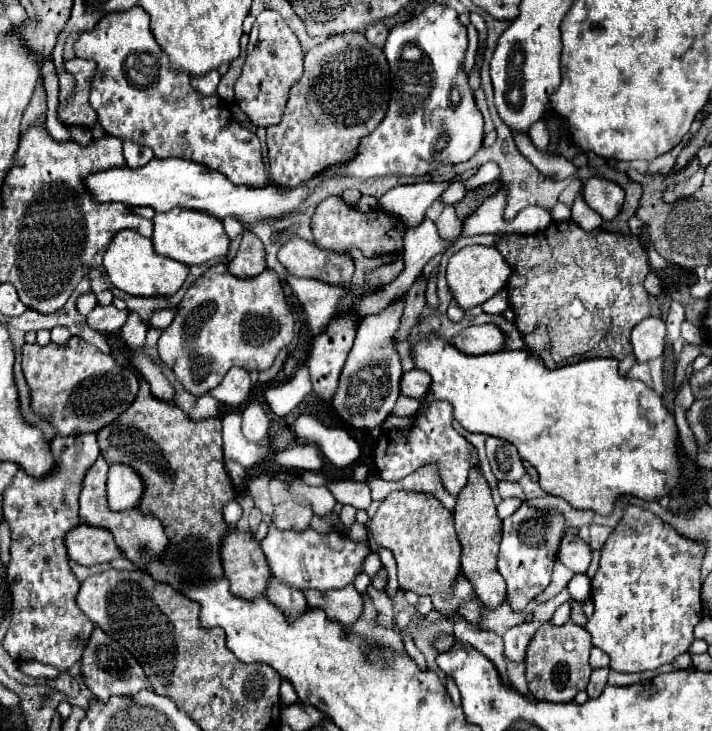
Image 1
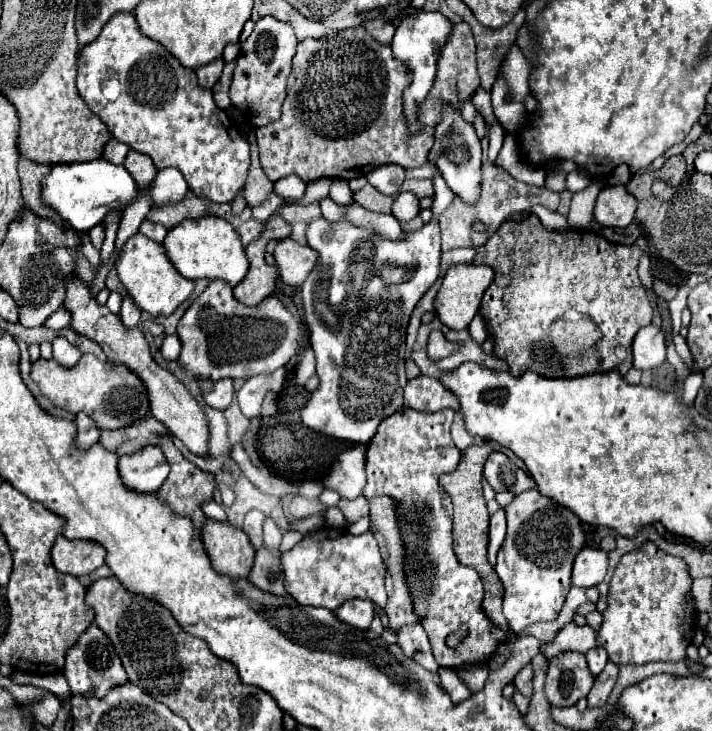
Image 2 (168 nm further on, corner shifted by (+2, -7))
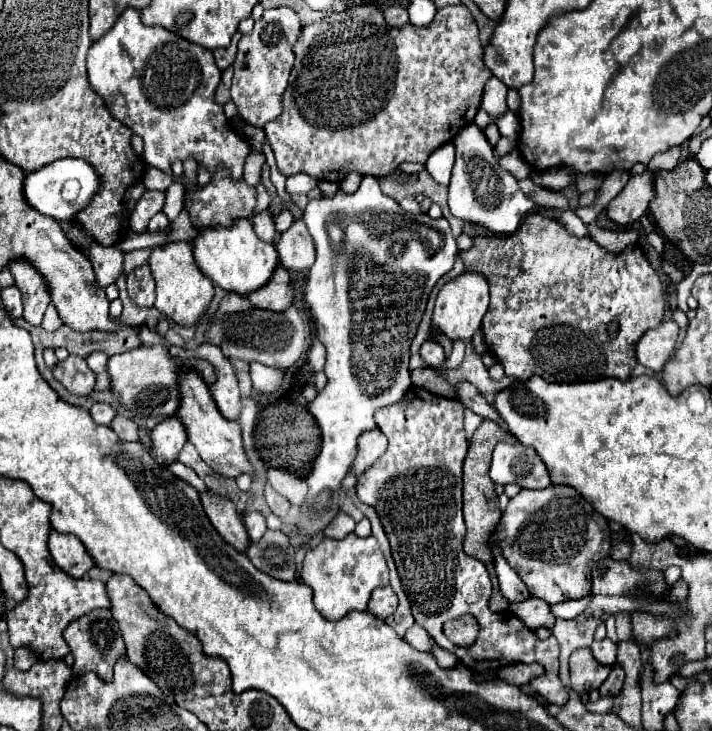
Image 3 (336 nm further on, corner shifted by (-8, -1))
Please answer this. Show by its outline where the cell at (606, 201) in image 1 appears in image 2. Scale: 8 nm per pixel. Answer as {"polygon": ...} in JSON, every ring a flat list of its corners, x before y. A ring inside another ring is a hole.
{"polygon":[[624,186,604,188,598,194,598,200,594,206,596,222,610,228,628,226,634,220,634,212,636,212,636,200,632,194,626,192]]}

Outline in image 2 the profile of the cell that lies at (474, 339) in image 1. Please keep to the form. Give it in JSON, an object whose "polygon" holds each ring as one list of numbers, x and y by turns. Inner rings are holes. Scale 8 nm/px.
{"polygon":[[440,330,432,332,430,334,430,342,428,342,428,356,430,360,440,360,440,358,446,358,450,354,454,354,462,344,458,342,450,342,444,338,444,334]]}

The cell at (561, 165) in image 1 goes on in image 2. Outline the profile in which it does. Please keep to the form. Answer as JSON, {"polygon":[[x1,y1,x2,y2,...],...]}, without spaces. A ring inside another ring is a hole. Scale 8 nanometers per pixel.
{"polygon":[[590,184,588,188,576,192,572,196,570,204,570,214,568,214,568,224,572,228,588,228,594,220,594,202,598,196,600,188,596,184]]}

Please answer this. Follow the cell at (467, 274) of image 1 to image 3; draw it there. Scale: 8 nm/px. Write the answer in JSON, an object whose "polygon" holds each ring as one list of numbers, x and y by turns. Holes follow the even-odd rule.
{"polygon":[[460,274,458,278,450,280,442,286,436,298,436,308,432,314,432,326,430,336,434,338,434,330,442,332,450,342,456,340,470,340,478,330,480,322,488,310,488,282,480,274]]}

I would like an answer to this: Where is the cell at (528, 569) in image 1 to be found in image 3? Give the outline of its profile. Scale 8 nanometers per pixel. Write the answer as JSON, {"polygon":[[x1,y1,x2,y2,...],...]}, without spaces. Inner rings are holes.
{"polygon":[[552,484,542,490,522,490,510,498,492,538,500,542,502,556,512,570,522,578,532,596,542,598,548,604,558,604,572,598,584,598,592,592,592,570,594,566,610,556,610,526,608,520,598,514,592,504,574,488,564,484]]}

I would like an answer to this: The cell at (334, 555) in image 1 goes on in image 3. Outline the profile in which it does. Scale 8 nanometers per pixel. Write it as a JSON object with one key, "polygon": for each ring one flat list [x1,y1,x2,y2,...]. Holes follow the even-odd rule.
{"polygon":[[348,534,342,540,324,538,316,548,312,548,304,558,302,582,314,590,314,606,318,612,330,620,340,620,352,610,366,610,372,590,390,584,388,566,376,538,358,538,356,534]]}

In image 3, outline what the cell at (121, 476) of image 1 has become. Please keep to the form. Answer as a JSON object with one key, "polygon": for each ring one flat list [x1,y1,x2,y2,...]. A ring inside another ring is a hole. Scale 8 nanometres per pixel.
{"polygon":[[168,416,160,424,156,424,156,428,152,430,154,446,148,452,156,458,156,462,166,464,166,462,172,462,178,458,178,452,182,450,186,440,188,440,186,428,180,422,180,418]]}

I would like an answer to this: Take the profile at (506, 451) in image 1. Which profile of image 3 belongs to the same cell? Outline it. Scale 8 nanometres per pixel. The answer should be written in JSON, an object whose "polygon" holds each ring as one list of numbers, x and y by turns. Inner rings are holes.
{"polygon":[[496,444,490,464,490,478,496,484,518,484,520,488,546,488,550,474,534,448,516,444]]}

